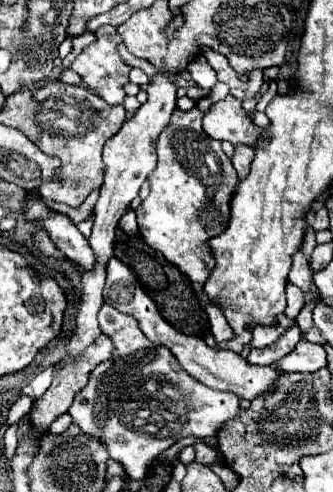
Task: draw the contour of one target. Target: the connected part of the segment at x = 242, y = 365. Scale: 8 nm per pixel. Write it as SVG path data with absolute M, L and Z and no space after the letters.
M111 258L105 264L105 274L107 274L107 282L105 282L105 290L103 290L105 304L113 306L119 312L131 314L139 322L143 334L153 344L161 344L161 346L169 348L171 354L177 358L177 362L183 366L183 370L189 372L193 378L197 378L199 382L203 382L209 388L229 390L229 392L237 394L241 400L253 400L253 398L259 398L261 394L271 394L275 390L279 372L273 366L253 366L253 364L245 362L245 358L241 354L235 354L231 350L211 348L209 344L203 342L203 338L187 336L185 332L181 332L173 324L169 324L161 316L157 304L147 296L147 292L139 284L139 280L133 276L133 272L123 262L119 262L117 258Z

